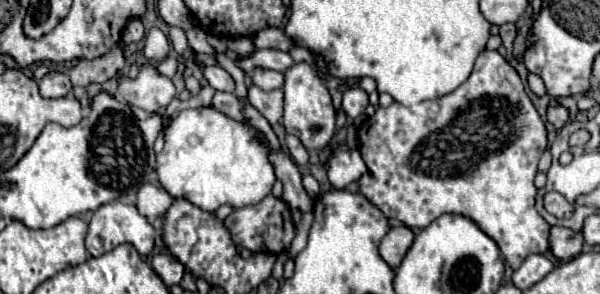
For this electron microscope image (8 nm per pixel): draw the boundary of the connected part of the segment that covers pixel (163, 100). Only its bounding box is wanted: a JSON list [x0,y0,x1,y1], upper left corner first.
[117,63,175,111]

